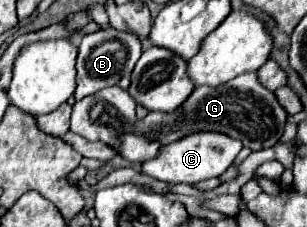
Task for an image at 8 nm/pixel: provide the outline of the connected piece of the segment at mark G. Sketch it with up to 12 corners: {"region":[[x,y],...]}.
{"region":[[254,72],[138,122],[120,86],[74,104],[70,130],[130,162],[200,130],[250,150],[286,124]]}

